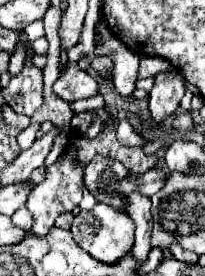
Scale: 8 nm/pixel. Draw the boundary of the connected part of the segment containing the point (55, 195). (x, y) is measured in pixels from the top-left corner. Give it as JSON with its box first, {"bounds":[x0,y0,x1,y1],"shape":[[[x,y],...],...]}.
{"bounds":[26,121,158,237],"shape":[[[114,121],[110,125],[104,125],[104,129],[94,139],[88,139],[86,135],[82,135],[78,131],[70,131],[68,139],[72,143],[68,143],[64,155],[52,167],[46,169],[46,179],[36,189],[32,189],[30,195],[28,195],[26,207],[28,207],[28,211],[34,217],[34,227],[32,227],[34,235],[40,235],[40,237],[46,235],[52,229],[52,225],[54,225],[54,221],[56,221],[58,215],[62,215],[62,213],[72,211],[74,207],[78,207],[78,203],[82,201],[82,171],[84,171],[84,167],[96,155],[112,157],[112,159],[120,161],[126,169],[130,169],[132,173],[136,173],[136,175],[142,175],[144,171],[156,167],[158,155],[148,155],[148,153],[142,151],[142,147],[124,147],[124,145],[120,145],[120,141],[116,139],[116,127],[118,127],[118,121]]]}

